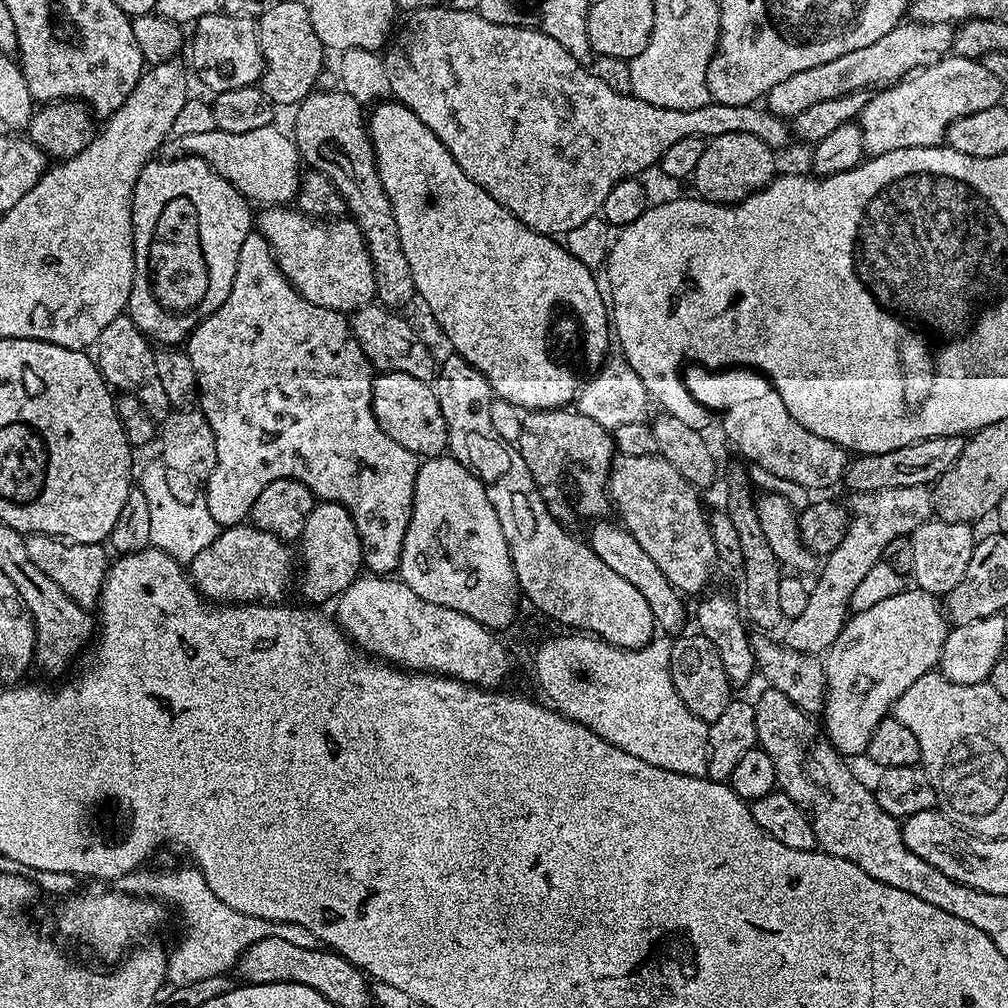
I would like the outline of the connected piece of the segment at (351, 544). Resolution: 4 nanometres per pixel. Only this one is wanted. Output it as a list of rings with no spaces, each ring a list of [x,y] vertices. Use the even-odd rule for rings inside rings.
[[[329,500],[317,502],[314,510],[310,510],[310,518],[306,518],[306,526],[298,541],[298,564],[304,567],[304,573],[299,573],[300,592],[307,603],[321,606],[329,600],[335,601],[341,592],[356,581],[361,575],[364,555],[362,542],[358,538],[358,530],[354,526],[354,518],[341,504]]]

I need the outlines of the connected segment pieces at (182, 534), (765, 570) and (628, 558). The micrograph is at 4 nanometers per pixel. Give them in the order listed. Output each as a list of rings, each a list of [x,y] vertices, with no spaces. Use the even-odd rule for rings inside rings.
[[[153,458],[138,474],[138,487],[146,496],[150,505],[150,538],[151,545],[160,552],[168,553],[181,564],[188,564],[204,550],[222,531],[221,525],[211,517],[208,501],[199,496],[192,503],[178,501],[170,491],[168,471],[163,460]]]
[[[732,464],[728,468],[728,505],[726,505],[727,514],[738,530],[742,550],[741,569],[742,575],[744,574],[744,585],[740,588],[738,600],[742,605],[743,615],[751,627],[753,624],[756,630],[772,630],[768,628],[776,627],[779,629],[785,623],[778,595],[782,565],[776,559],[774,550],[770,550],[770,542],[766,542],[766,536],[762,534],[762,526],[756,513],[757,497],[752,496],[752,484],[748,481],[747,470],[743,468],[745,465],[740,464]]]
[[[601,518],[591,525],[592,528],[586,535],[586,543],[592,547],[594,554],[598,554],[598,558],[602,558],[602,562],[606,562],[606,566],[610,566],[610,570],[614,570],[614,574],[626,578],[626,582],[630,582],[630,586],[635,586],[642,594],[642,598],[646,598],[646,602],[650,602],[650,610],[656,619],[657,629],[664,634],[680,634],[685,631],[684,619],[689,619],[690,612],[684,609],[685,597],[677,592],[671,584],[668,583],[666,574],[662,574],[662,570],[658,570],[654,558],[650,558],[650,554],[646,554],[646,550],[642,550],[638,546],[638,542],[634,542],[634,538],[628,532],[628,529],[619,523],[613,522],[611,519]]]

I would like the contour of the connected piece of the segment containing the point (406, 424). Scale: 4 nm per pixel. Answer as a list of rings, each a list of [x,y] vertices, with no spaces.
[[[385,372],[372,382],[372,409],[378,426],[398,446],[406,446],[417,458],[443,456],[449,451],[450,434],[446,430],[446,418],[442,418],[442,406],[438,406],[435,387],[427,380],[419,380],[410,374]]]

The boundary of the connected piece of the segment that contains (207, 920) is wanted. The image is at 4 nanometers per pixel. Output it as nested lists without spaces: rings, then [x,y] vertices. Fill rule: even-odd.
[[[195,866],[176,868],[173,872],[162,870],[158,876],[144,876],[144,897],[159,900],[180,911],[184,919],[184,938],[168,958],[167,983],[172,988],[188,988],[190,982],[202,982],[202,978],[222,976],[235,969],[240,955],[254,942],[262,938],[286,938],[293,946],[317,947],[315,934],[306,926],[277,924],[271,920],[256,918],[234,910],[206,882],[204,873]]]

